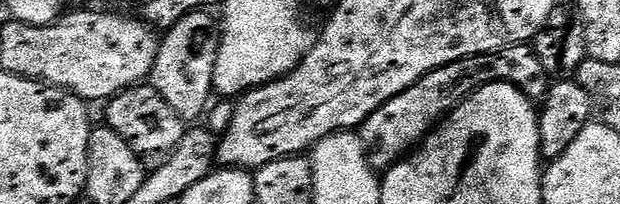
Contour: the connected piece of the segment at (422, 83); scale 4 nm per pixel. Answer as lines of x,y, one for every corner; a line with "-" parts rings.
511,44
498,52
465,56
462,60
431,70
410,88
383,102
383,106
379,106
375,114
371,114
361,123
359,135
367,162
375,170
392,168
398,160
404,160
410,155
476,88
495,82
513,84
521,89
524,96
530,98
544,98
549,93
551,78
534,58
532,47
524,44

